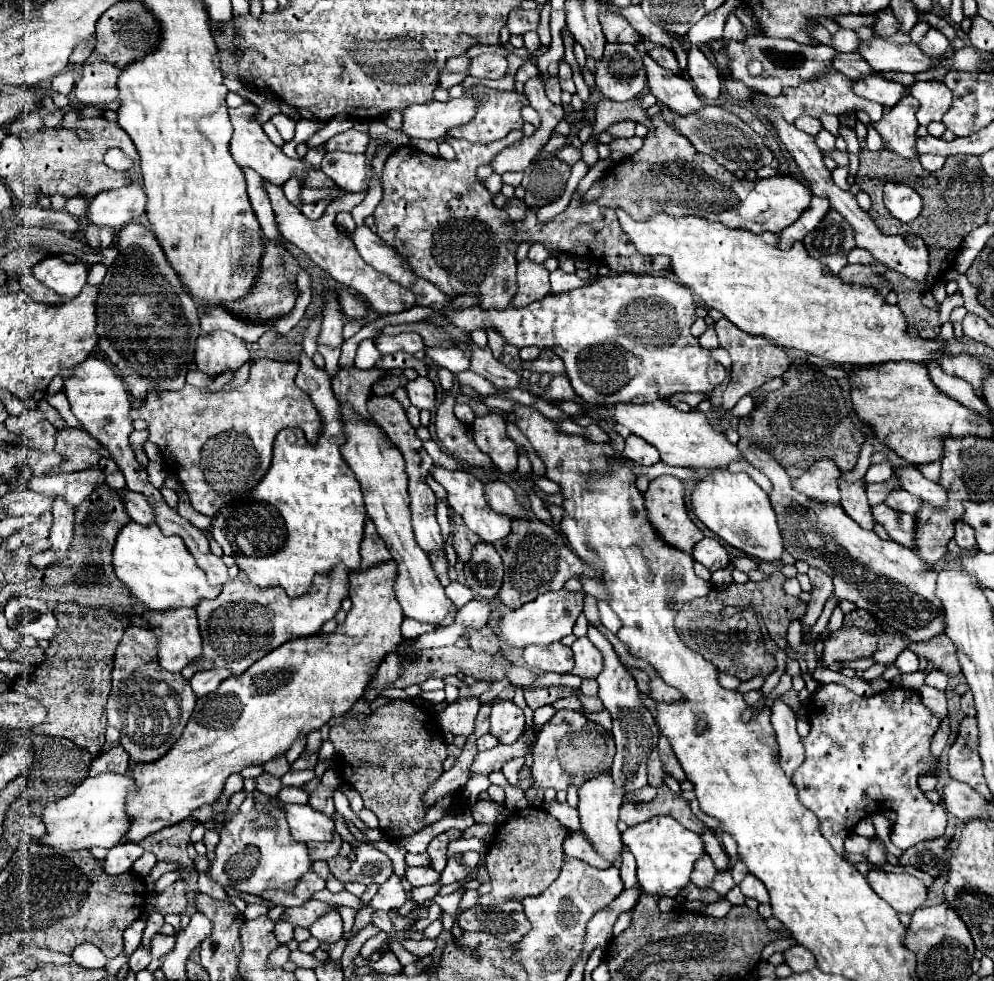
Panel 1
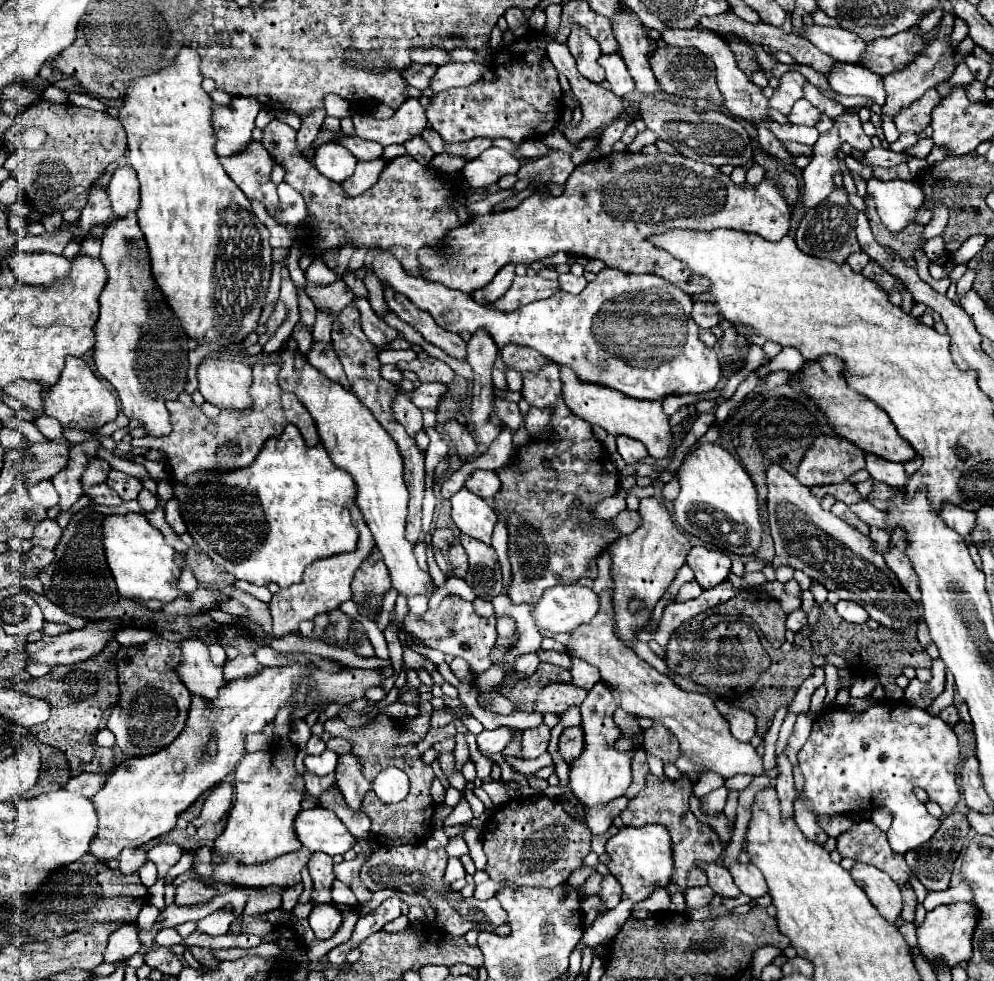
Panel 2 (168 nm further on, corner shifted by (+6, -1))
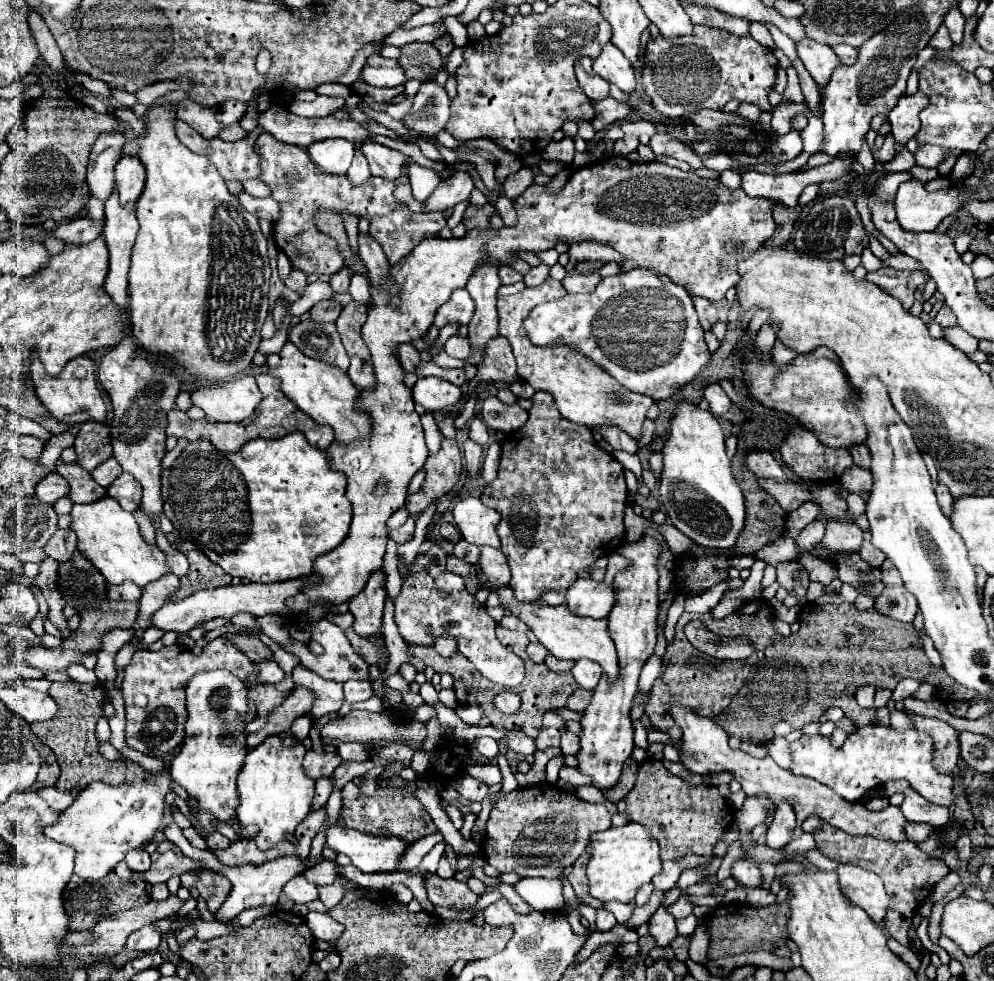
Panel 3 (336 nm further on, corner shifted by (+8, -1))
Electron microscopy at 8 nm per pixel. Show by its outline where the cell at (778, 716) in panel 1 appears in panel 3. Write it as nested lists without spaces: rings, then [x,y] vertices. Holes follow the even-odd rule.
[[[787,802],[779,804],[775,810],[775,818],[767,830],[767,846],[775,850],[785,848],[791,840],[791,832],[795,830],[795,826],[797,826],[797,818],[795,818],[793,808]]]

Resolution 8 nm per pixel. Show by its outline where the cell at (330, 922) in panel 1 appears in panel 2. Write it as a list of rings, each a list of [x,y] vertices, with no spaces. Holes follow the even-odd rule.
[[[315,904],[309,914],[309,924],[319,940],[329,940],[341,926],[341,912],[331,904]]]

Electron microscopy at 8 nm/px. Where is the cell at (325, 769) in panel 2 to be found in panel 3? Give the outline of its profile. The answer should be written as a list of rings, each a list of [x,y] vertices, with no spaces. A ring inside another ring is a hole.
[[[339,744],[337,754],[343,760],[353,760],[353,762],[365,762],[371,758],[371,752],[367,752],[363,744]]]

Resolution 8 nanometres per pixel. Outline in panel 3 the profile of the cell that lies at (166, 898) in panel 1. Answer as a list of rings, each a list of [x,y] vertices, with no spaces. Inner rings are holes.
[[[193,872],[189,878],[183,876],[183,882],[187,888],[195,888],[199,896],[203,896],[211,912],[215,912],[231,892],[231,882],[217,872]]]

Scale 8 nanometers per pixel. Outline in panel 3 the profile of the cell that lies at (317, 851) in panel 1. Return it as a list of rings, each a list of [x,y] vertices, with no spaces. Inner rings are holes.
[[[165,852],[143,874],[143,882],[153,886],[153,884],[159,884],[159,882],[167,882],[171,876],[181,876],[185,872],[195,872],[199,868],[201,868],[201,862],[195,862],[187,856],[177,856],[173,852]]]

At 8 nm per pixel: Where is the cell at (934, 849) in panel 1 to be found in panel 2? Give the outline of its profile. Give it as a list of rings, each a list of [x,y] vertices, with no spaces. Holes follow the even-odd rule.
[[[959,812],[951,814],[941,822],[939,830],[933,834],[933,838],[929,842],[925,842],[919,848],[909,850],[907,854],[903,854],[905,862],[927,890],[945,890],[945,888],[949,888],[953,862],[959,856],[959,852],[963,850],[967,836],[969,836],[969,824],[965,820],[965,814],[959,814]]]

